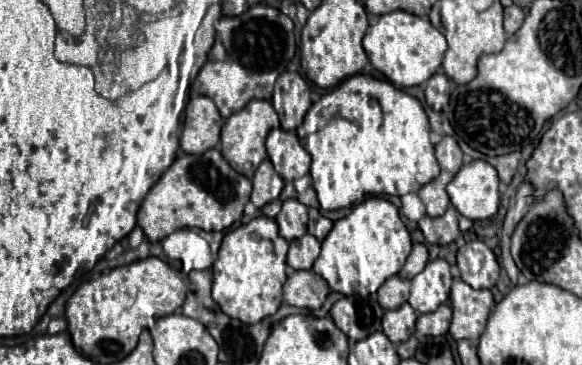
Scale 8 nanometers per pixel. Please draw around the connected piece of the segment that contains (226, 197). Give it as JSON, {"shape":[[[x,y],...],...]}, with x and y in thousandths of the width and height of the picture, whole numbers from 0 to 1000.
{"shape":[[[373,405],[342,427],[308,422],[297,455],[290,455],[290,466],[246,542],[235,581],[235,614],[259,663],[273,663],[311,625],[345,625],[352,636],[387,630],[414,597],[428,537],[431,499],[418,477],[407,477]]]}

